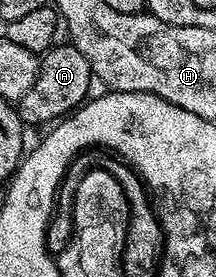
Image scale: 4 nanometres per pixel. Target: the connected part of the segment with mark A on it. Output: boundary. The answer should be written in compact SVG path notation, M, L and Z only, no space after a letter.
M70 42L56 43L55 47L42 53L39 73L33 86L29 86L29 94L25 94L17 101L19 119L27 126L58 122L64 116L71 115L88 99L87 91L90 90L91 84L93 85L93 73L85 54L81 54L81 50L77 50Z

